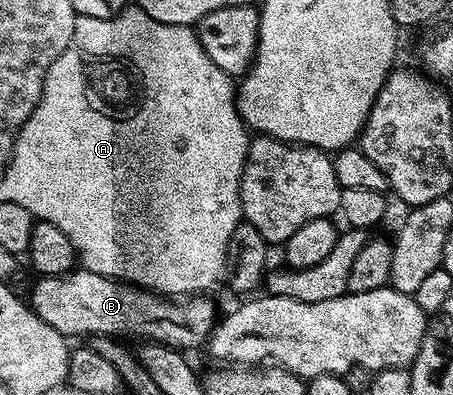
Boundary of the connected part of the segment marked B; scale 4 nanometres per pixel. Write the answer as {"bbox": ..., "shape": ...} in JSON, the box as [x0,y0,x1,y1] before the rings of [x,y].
{"bbox":[29,268,217,352],"shape":[[[82,268],[72,269],[52,278],[42,276],[34,279],[29,305],[37,317],[45,320],[68,339],[74,340],[78,334],[86,336],[123,336],[132,334],[147,342],[160,342],[174,350],[191,352],[194,346],[208,341],[211,331],[217,325],[215,306],[207,296],[187,296],[176,300],[171,296],[156,294],[141,286],[133,286],[117,278],[106,278],[97,272]]]}

